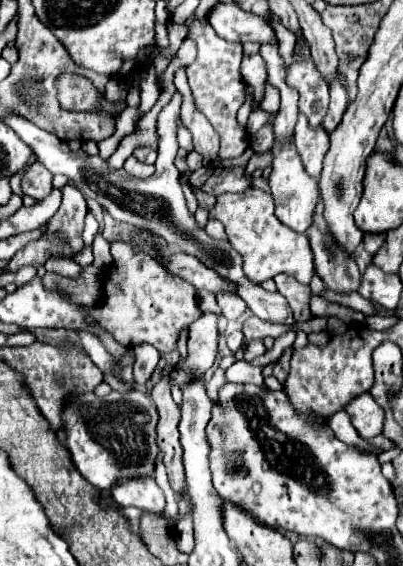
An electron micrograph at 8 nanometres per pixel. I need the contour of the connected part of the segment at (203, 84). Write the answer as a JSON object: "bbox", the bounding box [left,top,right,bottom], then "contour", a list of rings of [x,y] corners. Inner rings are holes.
{"bbox":[186,19,250,161],"contour":[[[190,19],[188,23],[190,23],[188,37],[194,39],[198,45],[196,61],[186,67],[194,105],[202,115],[206,115],[206,119],[212,123],[212,127],[220,135],[220,151],[218,151],[220,161],[240,157],[250,147],[248,133],[236,119],[236,113],[246,97],[246,87],[244,87],[244,81],[238,71],[240,61],[242,61],[242,45],[224,41],[222,37],[218,37],[214,33],[214,29],[208,23],[200,23],[196,19]]]}

